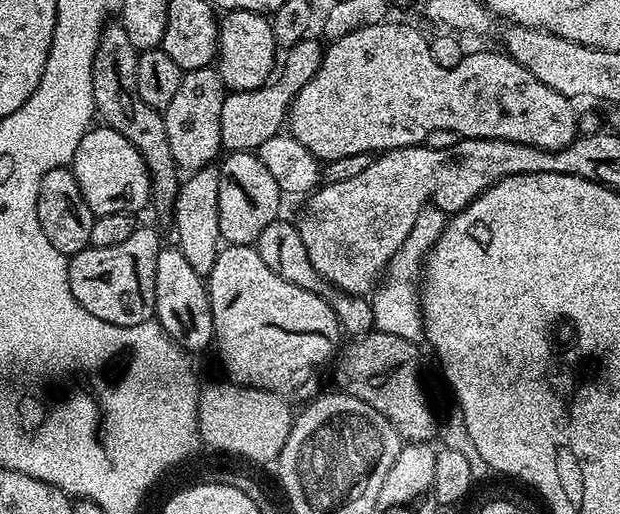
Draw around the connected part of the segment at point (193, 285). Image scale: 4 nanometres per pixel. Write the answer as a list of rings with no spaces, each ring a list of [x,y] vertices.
[[[178,247],[159,248],[156,259],[154,317],[171,341],[183,350],[210,349],[214,338],[213,311],[204,277],[196,273]]]

